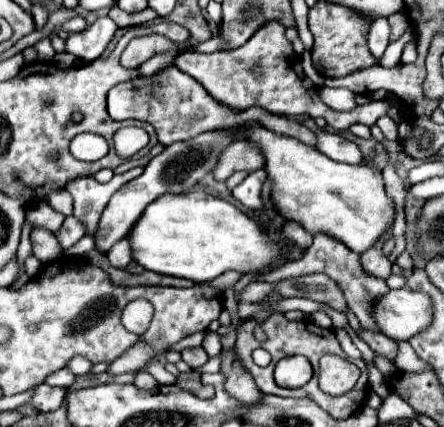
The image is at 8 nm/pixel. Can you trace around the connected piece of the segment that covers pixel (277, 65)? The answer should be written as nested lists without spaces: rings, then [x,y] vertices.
[[[269,20],[239,48],[213,54],[181,52],[175,58],[175,66],[195,78],[219,104],[231,110],[247,110],[257,104],[271,114],[309,114],[311,118],[323,116],[335,130],[347,130],[355,123],[371,127],[378,118],[387,115],[391,107],[389,99],[372,100],[368,104],[358,105],[351,112],[337,112],[327,108],[319,98],[319,90],[305,78],[297,60],[299,56],[285,38],[285,26],[277,20]]]

